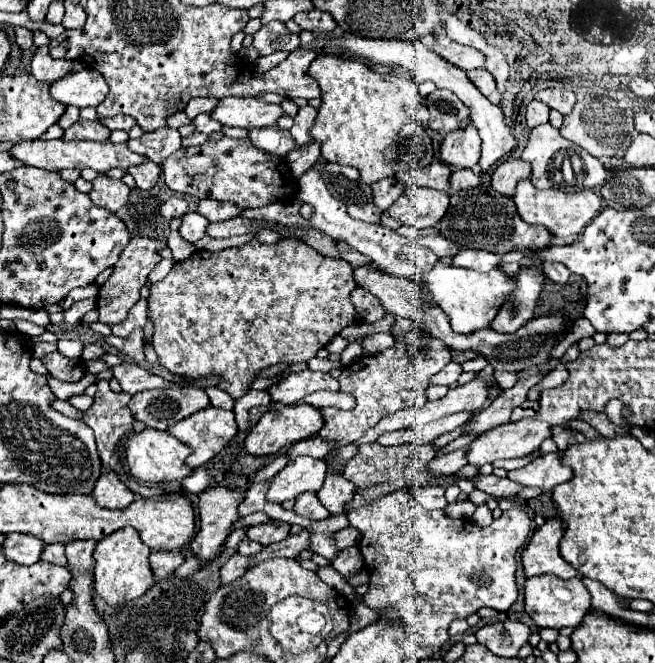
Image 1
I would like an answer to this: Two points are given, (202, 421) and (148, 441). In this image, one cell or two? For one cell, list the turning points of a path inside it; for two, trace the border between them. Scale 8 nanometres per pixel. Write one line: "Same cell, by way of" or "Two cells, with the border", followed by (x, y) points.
Two cells, with the border (167, 431), (170, 435), (173, 435), (176, 439), (192, 448), (192, 454), (186, 459), (186, 463), (193, 470)

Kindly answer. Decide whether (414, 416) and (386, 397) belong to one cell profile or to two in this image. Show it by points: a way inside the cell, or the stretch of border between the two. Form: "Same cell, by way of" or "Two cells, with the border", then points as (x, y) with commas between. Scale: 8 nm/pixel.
Two cells, with the border (357, 442), (366, 434), (368, 429), (376, 426), (386, 415), (397, 413), (407, 408), (421, 409), (427, 401)

